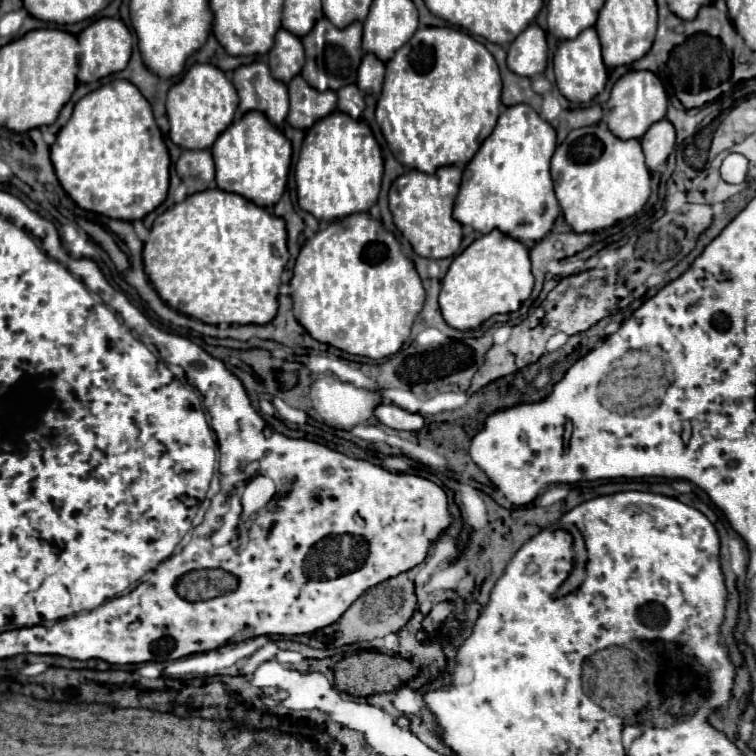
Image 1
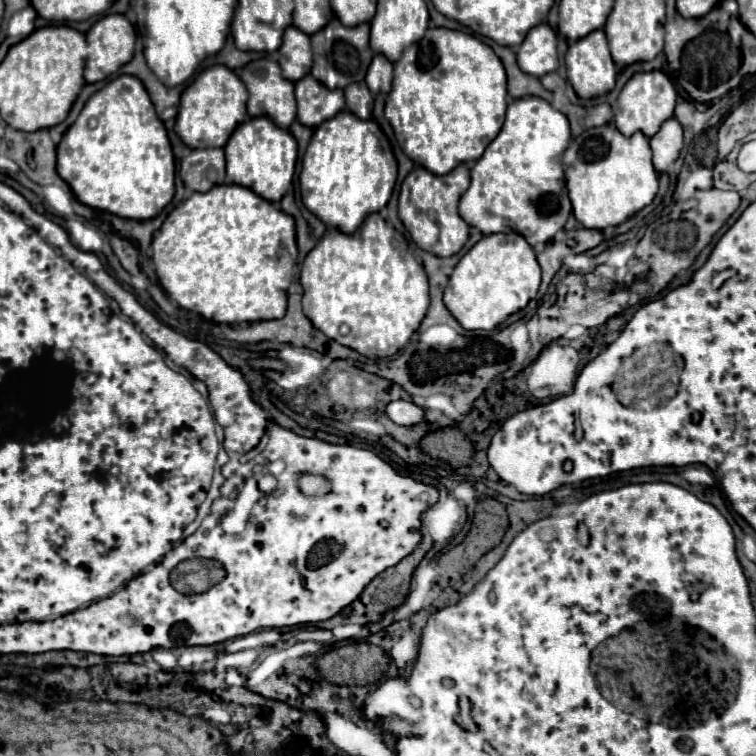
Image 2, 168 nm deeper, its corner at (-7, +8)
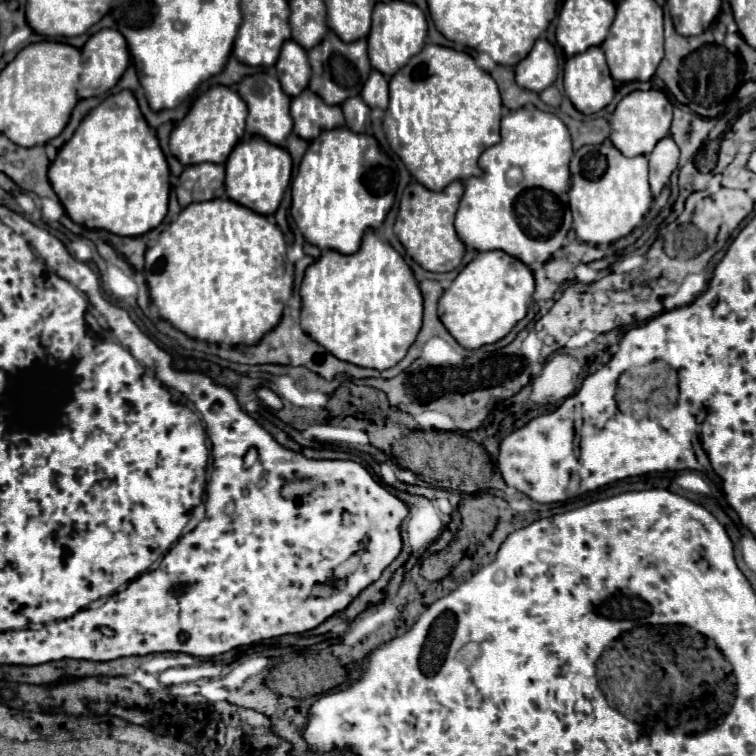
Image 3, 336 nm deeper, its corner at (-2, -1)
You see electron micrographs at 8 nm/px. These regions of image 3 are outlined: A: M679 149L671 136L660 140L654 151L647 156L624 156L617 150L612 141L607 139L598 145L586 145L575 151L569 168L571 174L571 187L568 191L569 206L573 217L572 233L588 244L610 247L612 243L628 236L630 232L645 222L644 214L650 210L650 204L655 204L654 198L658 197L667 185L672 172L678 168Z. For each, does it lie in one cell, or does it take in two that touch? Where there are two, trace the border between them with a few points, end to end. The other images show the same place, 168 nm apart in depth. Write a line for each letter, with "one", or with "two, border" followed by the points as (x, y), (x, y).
A: two, border (647, 156), (648, 185), (654, 197)

